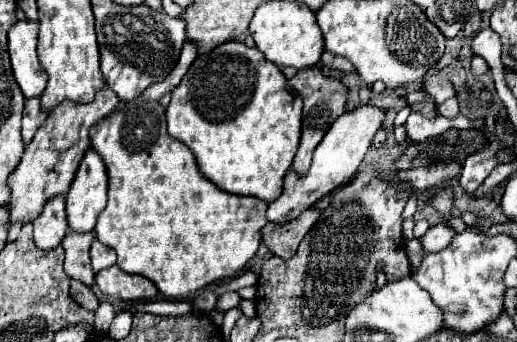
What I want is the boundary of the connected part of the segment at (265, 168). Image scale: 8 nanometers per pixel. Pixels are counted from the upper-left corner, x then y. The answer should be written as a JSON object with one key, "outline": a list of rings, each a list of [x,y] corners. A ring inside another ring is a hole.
{"outline":[[[226,41],[210,53],[198,55],[182,83],[172,91],[166,119],[168,133],[190,147],[202,173],[214,185],[228,193],[252,195],[268,203],[280,197],[284,175],[290,169],[300,145],[302,99],[290,91],[280,67],[266,61],[256,47],[246,47],[244,41]]]}

